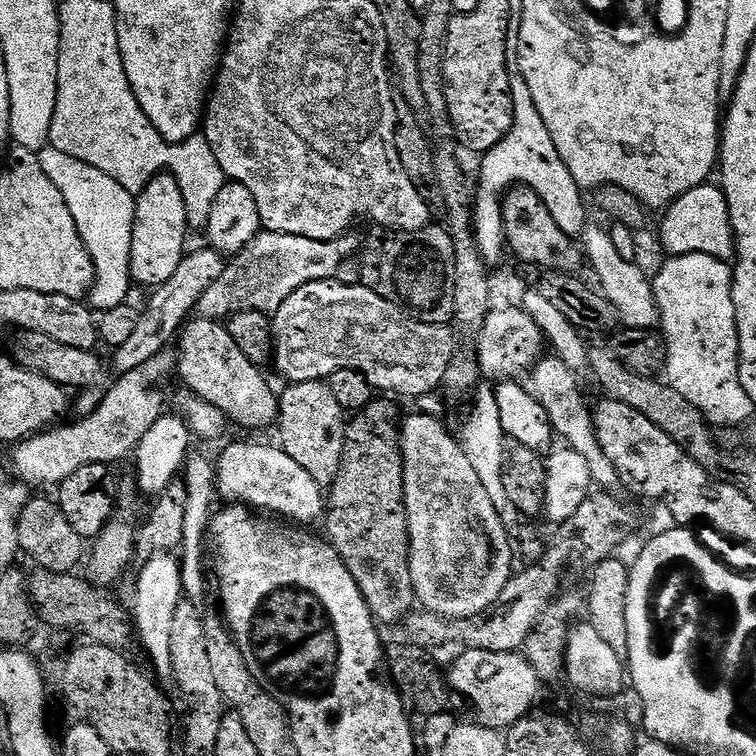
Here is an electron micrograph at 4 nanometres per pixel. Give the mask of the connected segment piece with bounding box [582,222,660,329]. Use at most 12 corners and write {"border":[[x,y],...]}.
{"border":[[589,223],[582,251],[624,328],[655,329],[653,281]]}

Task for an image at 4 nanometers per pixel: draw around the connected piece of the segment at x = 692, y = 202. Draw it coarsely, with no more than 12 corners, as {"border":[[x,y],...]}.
{"border":[[723,189],[687,191],[660,226],[672,256],[728,262],[736,240]]}

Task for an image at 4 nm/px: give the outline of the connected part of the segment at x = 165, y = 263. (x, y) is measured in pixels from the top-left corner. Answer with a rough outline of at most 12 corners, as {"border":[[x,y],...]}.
{"border":[[180,181],[136,196],[133,281],[163,286],[189,247]]}

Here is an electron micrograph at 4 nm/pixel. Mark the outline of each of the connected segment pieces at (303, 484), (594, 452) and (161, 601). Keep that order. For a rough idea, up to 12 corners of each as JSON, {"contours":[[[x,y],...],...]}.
{"contours":[[[228,444],[225,501],[308,526],[326,496],[283,447]],[[559,358],[531,369],[553,433],[578,450],[593,485],[622,480],[596,437],[577,373]],[[175,555],[136,580],[134,623],[155,675],[171,681],[170,634],[185,599]]]}

